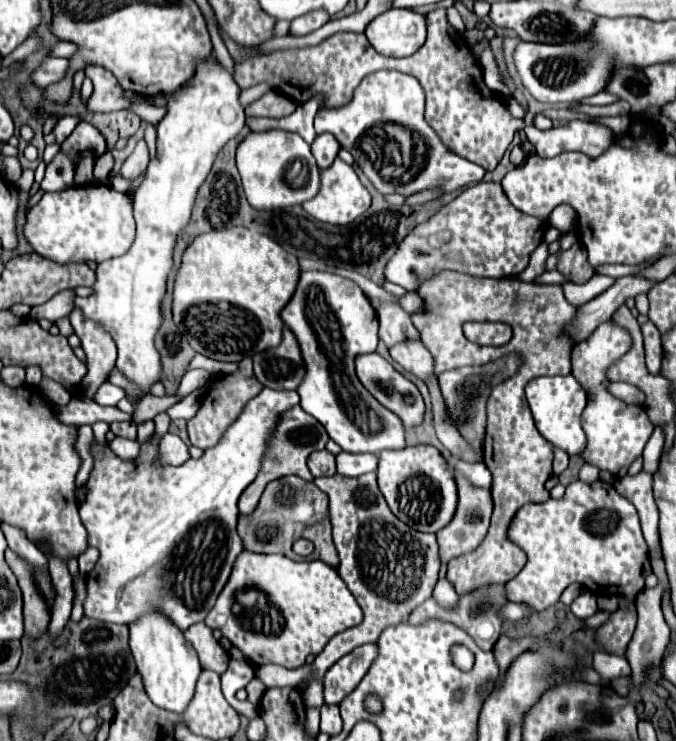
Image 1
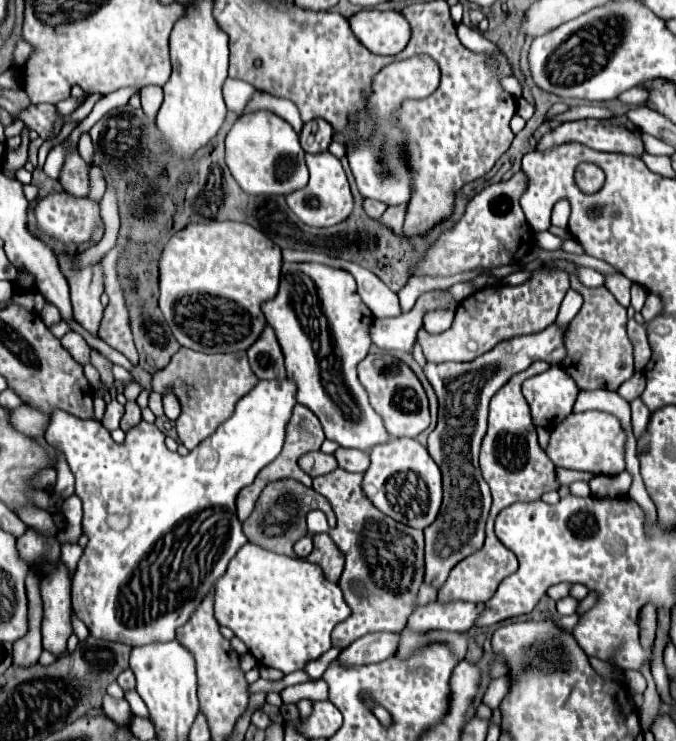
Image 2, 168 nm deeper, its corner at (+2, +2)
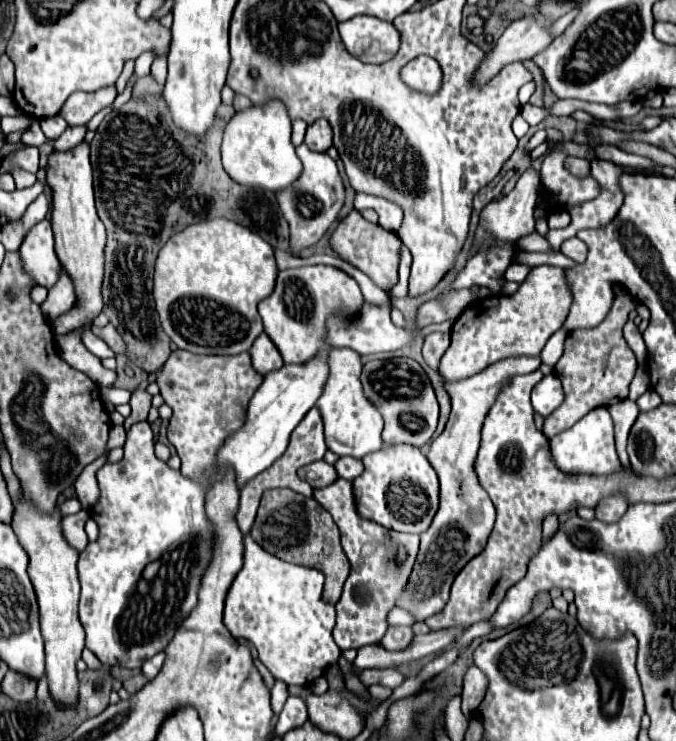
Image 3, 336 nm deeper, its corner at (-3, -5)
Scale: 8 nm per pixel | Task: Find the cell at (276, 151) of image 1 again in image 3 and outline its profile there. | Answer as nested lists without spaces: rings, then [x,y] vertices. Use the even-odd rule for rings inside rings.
[[[278,99],[266,101],[264,105],[252,105],[244,111],[236,111],[226,123],[222,139],[222,165],[224,171],[242,185],[262,187],[268,191],[278,191],[290,187],[300,175],[300,159],[296,157],[294,145],[290,141],[290,117]]]

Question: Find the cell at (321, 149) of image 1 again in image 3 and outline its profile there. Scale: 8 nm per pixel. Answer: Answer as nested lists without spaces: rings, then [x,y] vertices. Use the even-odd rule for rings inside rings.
[[[316,119],[312,125],[306,129],[306,141],[304,141],[312,151],[326,151],[332,147],[332,127],[326,119]]]

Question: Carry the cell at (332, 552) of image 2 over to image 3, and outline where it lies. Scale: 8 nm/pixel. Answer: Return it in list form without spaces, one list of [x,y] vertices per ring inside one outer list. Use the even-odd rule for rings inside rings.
[[[292,489],[264,491],[250,535],[262,549],[278,555],[278,559],[322,571],[326,577],[322,599],[326,603],[338,603],[342,585],[350,573],[350,563],[342,551],[336,523],[332,521],[328,511],[316,503],[316,499],[308,499]]]

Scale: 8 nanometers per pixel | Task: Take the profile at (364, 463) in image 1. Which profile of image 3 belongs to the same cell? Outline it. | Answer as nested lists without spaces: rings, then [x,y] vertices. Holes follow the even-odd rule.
[[[340,457],[336,463],[334,463],[334,469],[338,471],[338,475],[342,479],[356,479],[362,471],[364,471],[364,465],[360,459],[354,459],[354,457]]]

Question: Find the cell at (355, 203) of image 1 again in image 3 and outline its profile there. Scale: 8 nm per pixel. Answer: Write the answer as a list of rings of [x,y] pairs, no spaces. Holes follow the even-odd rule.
[[[306,145],[296,147],[296,155],[302,161],[302,173],[292,187],[276,191],[276,199],[284,219],[290,225],[290,255],[300,255],[300,249],[314,245],[326,229],[336,221],[338,211],[344,203],[344,185],[336,163],[326,153],[310,151]]]

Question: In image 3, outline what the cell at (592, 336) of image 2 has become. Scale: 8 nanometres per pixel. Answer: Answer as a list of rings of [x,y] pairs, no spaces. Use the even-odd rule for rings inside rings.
[[[617,295],[610,309],[610,317],[604,321],[608,331],[600,333],[610,337],[566,337],[564,353],[554,365],[554,373],[562,381],[564,403],[544,419],[542,433],[548,439],[570,429],[592,409],[608,407],[628,397],[628,385],[636,373],[636,357],[632,355],[632,351],[628,351],[628,343],[624,343],[622,327],[628,321],[628,313],[632,309],[636,309],[636,299],[632,299],[630,295]]]

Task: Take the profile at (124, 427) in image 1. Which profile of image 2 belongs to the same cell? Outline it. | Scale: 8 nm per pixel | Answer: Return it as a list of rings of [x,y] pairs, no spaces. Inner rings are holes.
[[[127,402],[125,404],[125,414],[121,418],[121,430],[127,432],[131,430],[133,426],[137,426],[141,422],[141,410],[137,406],[137,402]]]

